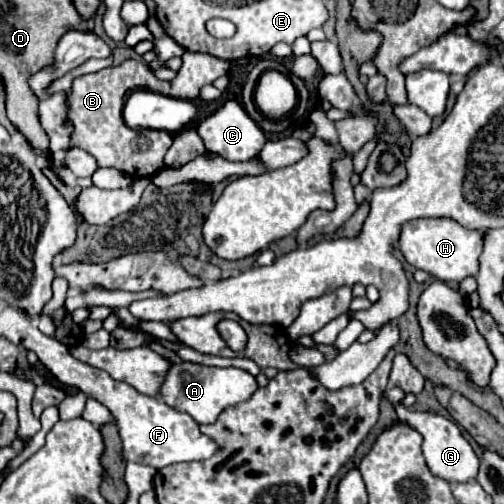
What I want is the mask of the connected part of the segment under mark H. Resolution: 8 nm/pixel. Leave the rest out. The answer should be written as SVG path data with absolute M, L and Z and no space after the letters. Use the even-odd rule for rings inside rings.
M420 218L406 222L400 234L400 252L418 270L432 274L442 282L460 282L478 274L478 256L484 246L484 234L468 230L450 218Z

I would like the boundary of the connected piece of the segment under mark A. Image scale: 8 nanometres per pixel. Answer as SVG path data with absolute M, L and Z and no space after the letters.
M174 364L162 384L160 398L174 410L188 412L198 424L214 424L220 412L228 406L248 400L258 390L256 378L240 368L214 368L202 364Z

